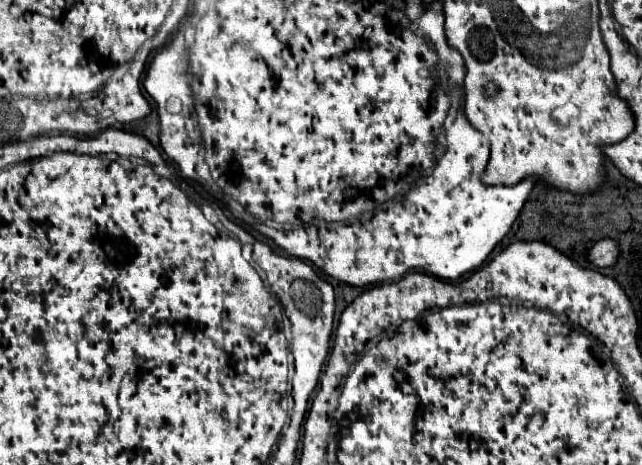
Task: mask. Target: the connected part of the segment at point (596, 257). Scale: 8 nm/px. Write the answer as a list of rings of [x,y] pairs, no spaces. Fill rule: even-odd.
[[[604,238],[600,242],[596,242],[590,250],[588,250],[588,262],[592,262],[594,266],[598,268],[604,268],[604,266],[612,266],[618,258],[618,246],[614,240],[610,238]]]

